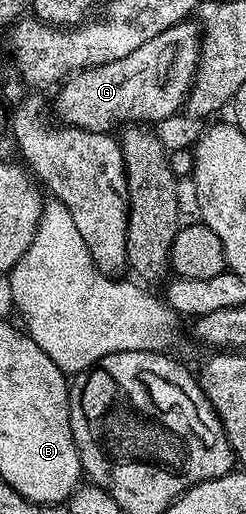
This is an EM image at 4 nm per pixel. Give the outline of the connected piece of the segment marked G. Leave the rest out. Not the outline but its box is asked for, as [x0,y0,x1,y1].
[55,21,201,132]

